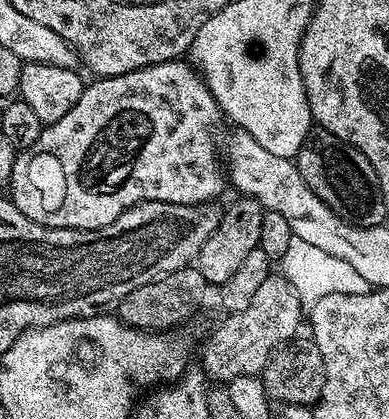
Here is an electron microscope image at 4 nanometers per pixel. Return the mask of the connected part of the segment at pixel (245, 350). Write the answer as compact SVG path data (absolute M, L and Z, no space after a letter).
M272 274L257 289L257 298L245 310L228 312L215 328L215 333L203 348L201 372L208 381L226 385L233 378L259 376L275 349L296 335L299 319L305 316L304 305L297 298L293 286L281 274Z

